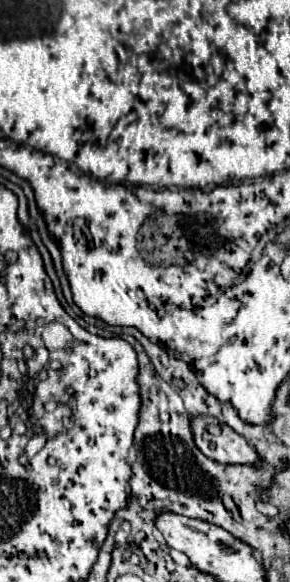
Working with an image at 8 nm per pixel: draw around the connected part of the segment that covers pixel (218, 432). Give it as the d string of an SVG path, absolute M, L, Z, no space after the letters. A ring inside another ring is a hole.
M213 416L193 418L191 432L201 452L215 462L245 466L259 466L261 462L257 450L243 436L239 436Z

